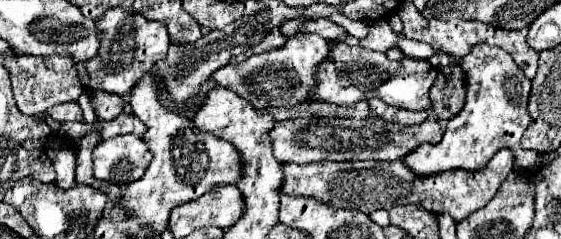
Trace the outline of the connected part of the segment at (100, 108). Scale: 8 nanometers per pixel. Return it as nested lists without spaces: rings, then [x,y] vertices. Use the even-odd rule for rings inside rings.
[[[86,90],[92,96],[92,106],[98,118],[106,118],[112,120],[114,116],[118,116],[124,108],[124,102],[120,96],[116,94],[108,94],[104,90]]]

